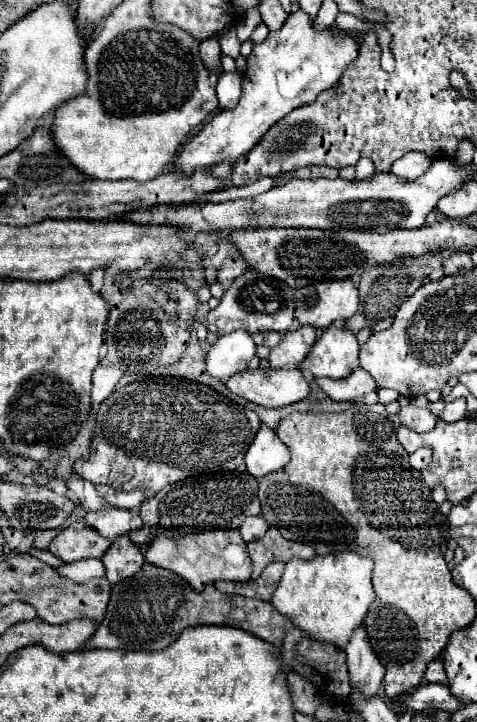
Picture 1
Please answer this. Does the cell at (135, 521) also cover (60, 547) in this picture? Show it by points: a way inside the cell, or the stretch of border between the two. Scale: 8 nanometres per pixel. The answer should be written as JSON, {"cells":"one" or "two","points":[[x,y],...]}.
{"cells":"two","points":[[83,519],[85,523],[88,523],[92,528],[95,528],[102,536],[105,536],[106,538],[109,538],[112,541]]}

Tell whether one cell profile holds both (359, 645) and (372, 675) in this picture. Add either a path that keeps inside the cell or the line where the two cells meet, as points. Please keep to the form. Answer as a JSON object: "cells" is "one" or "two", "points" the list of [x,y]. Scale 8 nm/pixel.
{"cells":"one","points":[[373,674]]}

